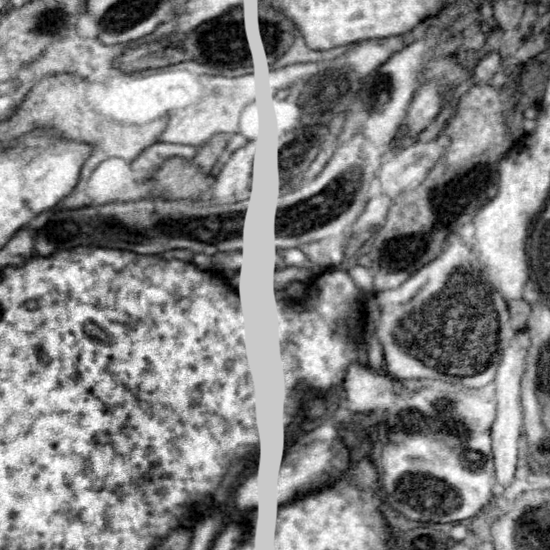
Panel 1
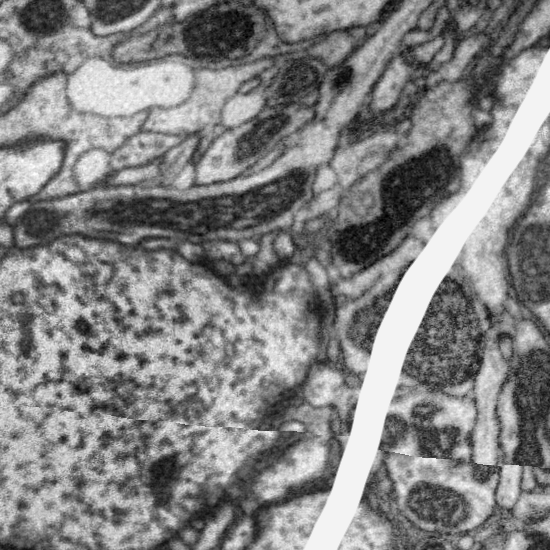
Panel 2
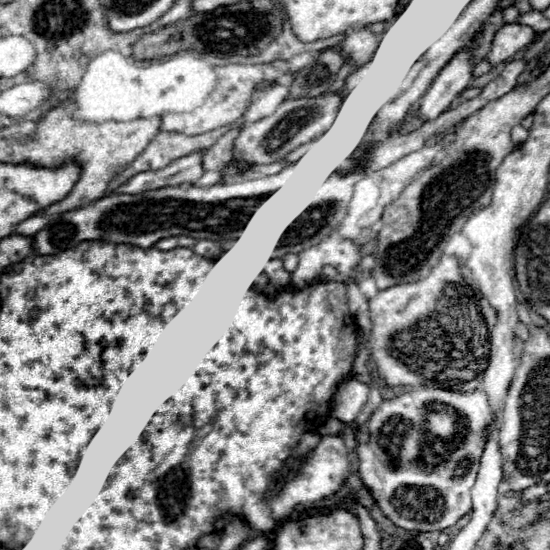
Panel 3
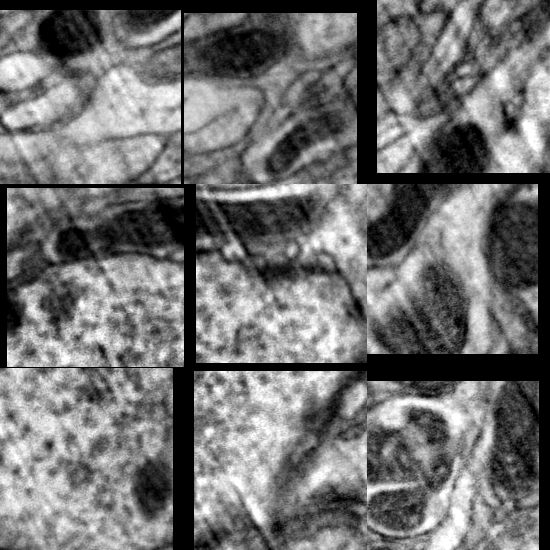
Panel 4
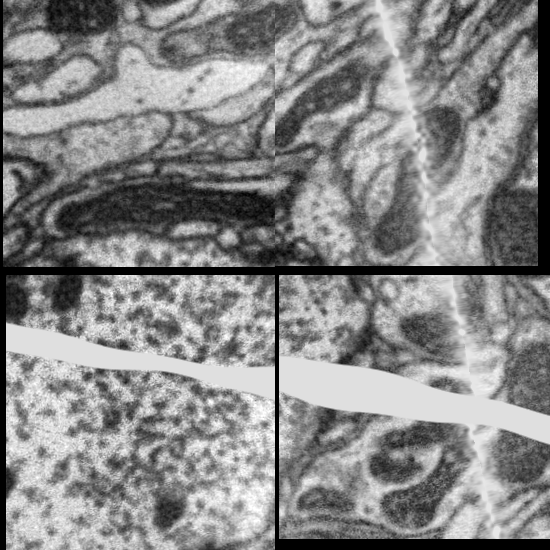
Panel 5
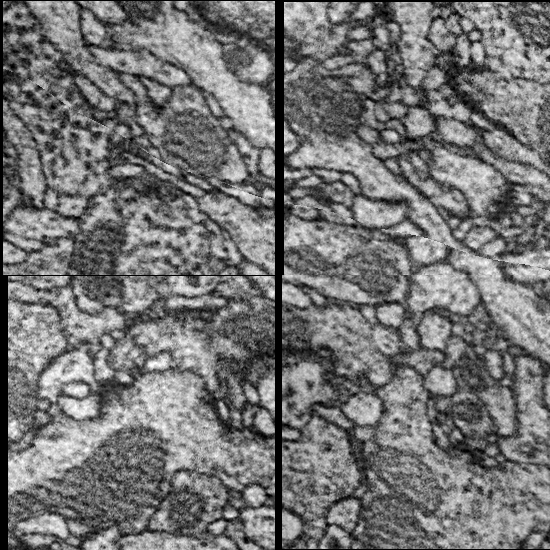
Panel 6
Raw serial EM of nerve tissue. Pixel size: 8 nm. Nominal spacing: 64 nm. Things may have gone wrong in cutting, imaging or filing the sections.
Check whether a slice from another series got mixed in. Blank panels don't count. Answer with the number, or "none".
6

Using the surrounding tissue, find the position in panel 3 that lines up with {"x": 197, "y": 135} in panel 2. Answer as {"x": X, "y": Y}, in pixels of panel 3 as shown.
{"x": 215, "y": 137}

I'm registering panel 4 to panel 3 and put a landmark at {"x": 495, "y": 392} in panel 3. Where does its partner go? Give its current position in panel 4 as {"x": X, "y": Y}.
{"x": 472, "y": 397}

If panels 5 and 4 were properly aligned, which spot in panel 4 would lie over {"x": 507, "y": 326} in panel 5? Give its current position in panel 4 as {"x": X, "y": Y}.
{"x": 491, "y": 339}

